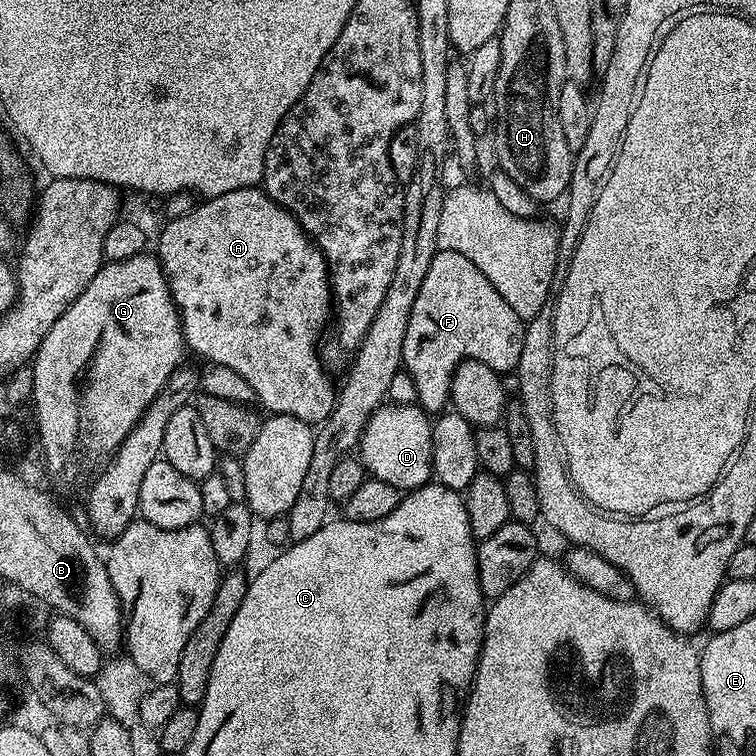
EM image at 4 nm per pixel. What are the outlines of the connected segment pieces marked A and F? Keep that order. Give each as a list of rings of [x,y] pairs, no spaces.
[[[260,186],[230,190],[221,196],[205,199],[197,203],[188,214],[168,220],[164,225],[166,226],[160,232],[160,241],[157,242],[154,252],[168,280],[168,289],[172,291],[172,301],[180,312],[180,325],[184,331],[187,351],[191,355],[193,352],[194,355],[201,356],[202,359],[209,360],[212,364],[217,364],[220,368],[229,368],[234,375],[241,376],[252,387],[253,394],[260,399],[261,406],[266,410],[265,413],[289,416],[313,426],[319,425],[334,410],[338,395],[337,385],[335,383],[332,385],[331,378],[324,373],[325,361],[322,359],[321,349],[320,352],[316,349],[316,343],[320,340],[320,331],[323,330],[327,320],[329,323],[334,312],[328,261],[320,253],[320,247],[312,243],[310,237],[302,230],[300,223],[292,217],[292,213],[278,202],[271,200],[268,193]]]
[[[437,251],[430,262],[430,270],[426,270],[426,278],[422,278],[422,290],[418,290],[418,298],[414,298],[414,306],[410,310],[410,322],[406,326],[406,338],[402,342],[403,371],[414,378],[414,390],[419,407],[429,414],[439,414],[449,407],[452,394],[454,370],[463,360],[486,362],[496,372],[511,373],[518,366],[518,358],[522,354],[525,321],[510,310],[506,298],[494,290],[490,278],[457,252]]]

